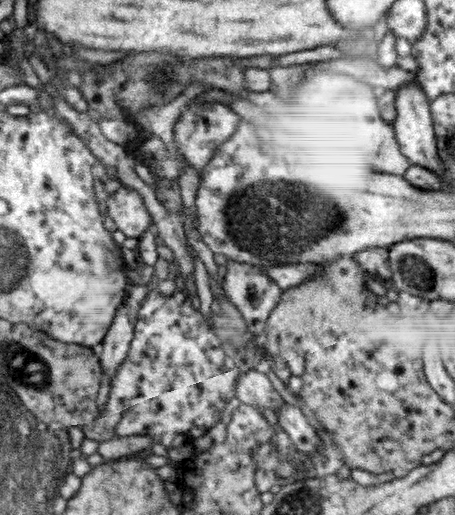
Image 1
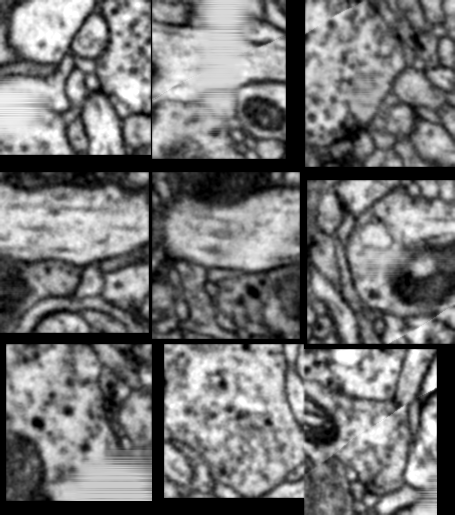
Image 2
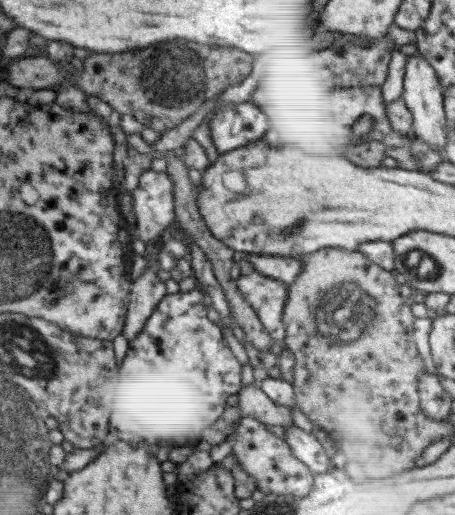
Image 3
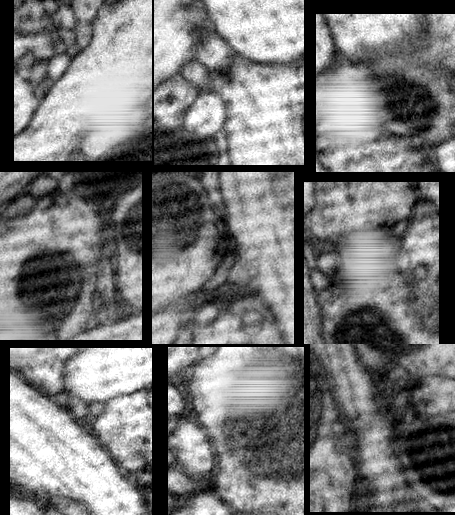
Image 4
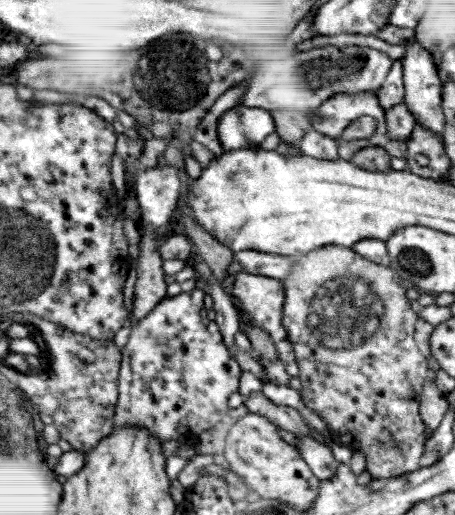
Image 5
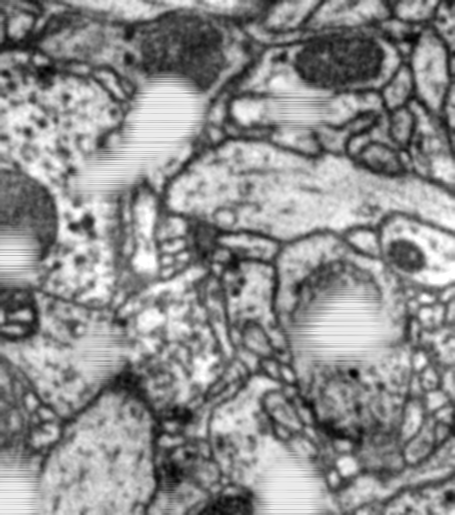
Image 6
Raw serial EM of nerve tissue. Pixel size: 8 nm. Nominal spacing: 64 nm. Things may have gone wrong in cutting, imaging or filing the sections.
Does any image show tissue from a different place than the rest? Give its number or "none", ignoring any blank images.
4

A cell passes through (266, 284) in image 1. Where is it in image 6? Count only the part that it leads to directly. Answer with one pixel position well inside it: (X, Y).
(249, 286)

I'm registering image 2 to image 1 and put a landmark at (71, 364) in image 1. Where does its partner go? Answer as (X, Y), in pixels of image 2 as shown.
(362, 421)

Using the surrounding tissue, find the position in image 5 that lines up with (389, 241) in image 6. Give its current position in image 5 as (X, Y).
(393, 246)

